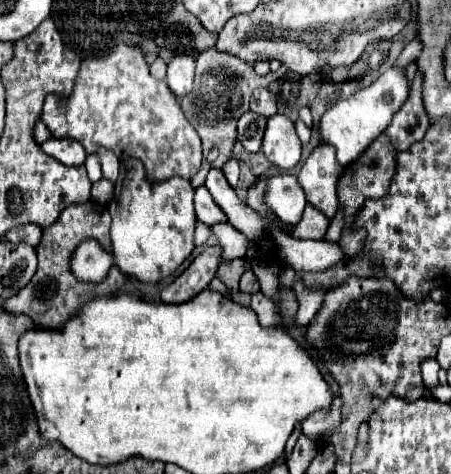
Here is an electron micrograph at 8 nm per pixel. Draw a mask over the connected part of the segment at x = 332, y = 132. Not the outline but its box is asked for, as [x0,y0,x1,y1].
[320,66,408,166]

